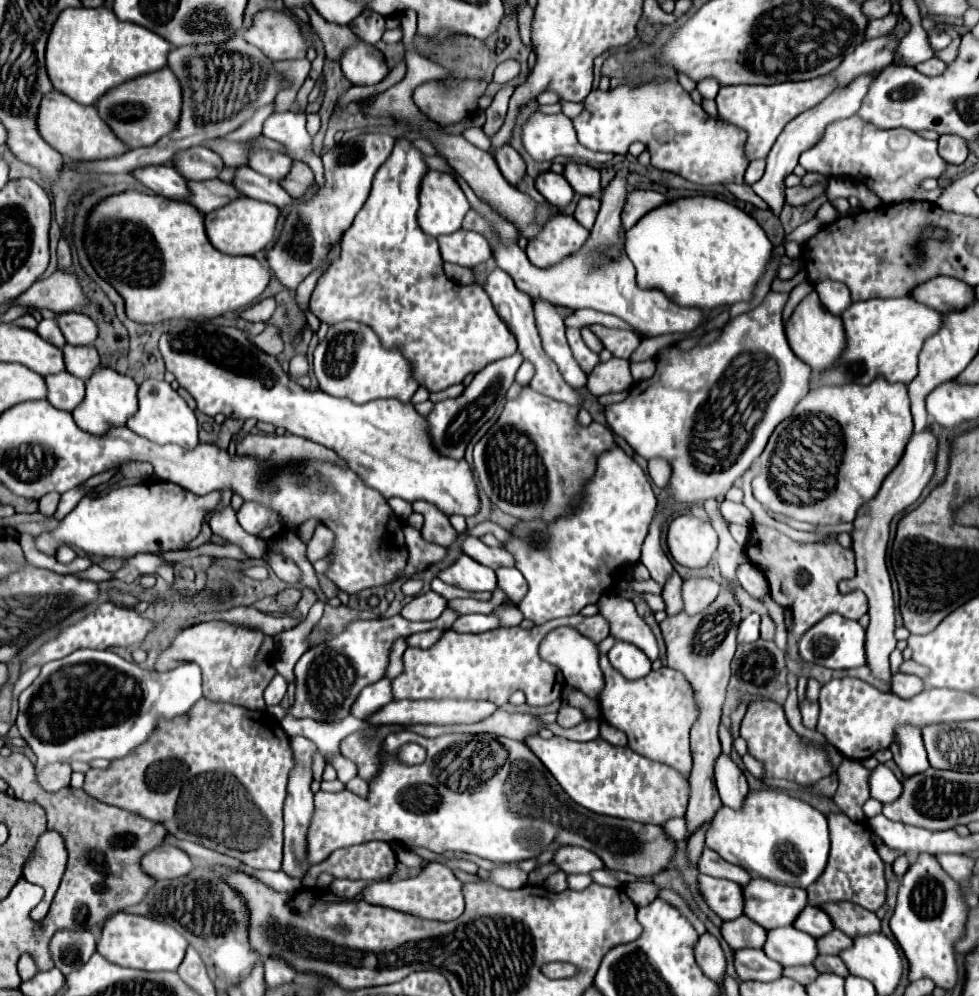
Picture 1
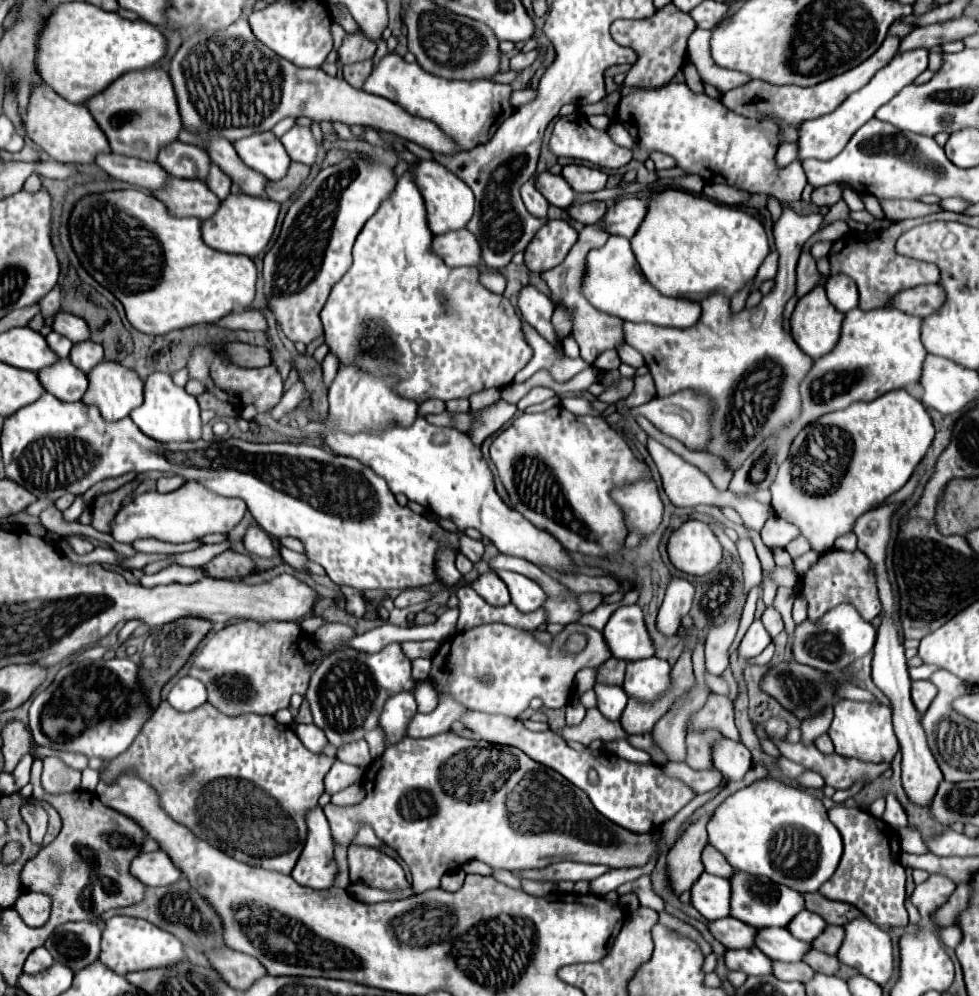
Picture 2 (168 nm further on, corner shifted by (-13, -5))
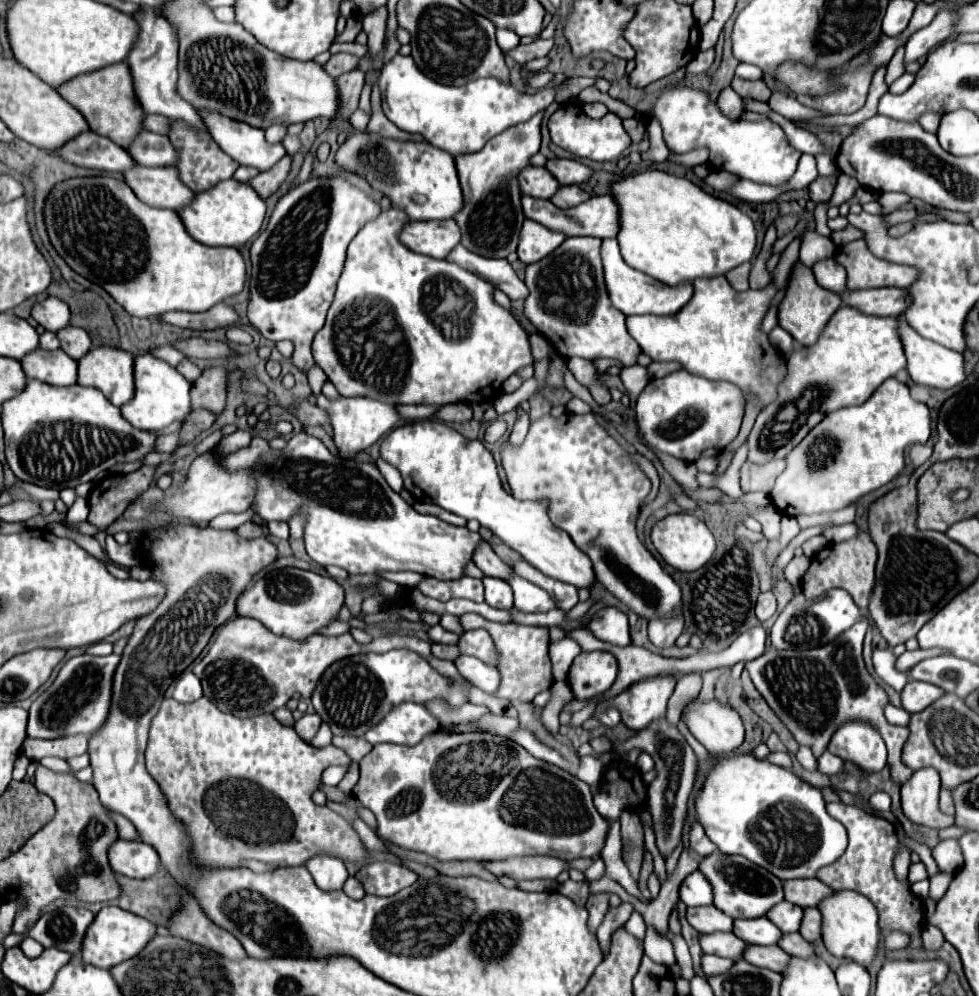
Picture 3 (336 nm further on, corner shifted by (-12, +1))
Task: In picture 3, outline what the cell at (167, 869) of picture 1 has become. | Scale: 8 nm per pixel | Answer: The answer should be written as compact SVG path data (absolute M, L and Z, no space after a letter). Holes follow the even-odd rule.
M116 840L108 848L108 862L112 872L128 878L152 876L160 868L158 852L142 840Z

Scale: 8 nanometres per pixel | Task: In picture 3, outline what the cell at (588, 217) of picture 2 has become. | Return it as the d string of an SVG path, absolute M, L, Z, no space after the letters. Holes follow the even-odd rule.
M570 184L570 186L560 186L558 192L550 198L550 202L558 208L572 208L572 206L576 206L588 198L590 198L590 194L580 190L576 184Z

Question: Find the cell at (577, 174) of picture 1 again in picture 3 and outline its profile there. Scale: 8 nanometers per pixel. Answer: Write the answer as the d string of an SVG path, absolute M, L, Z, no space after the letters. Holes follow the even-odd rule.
M552 158L544 166L562 186L566 184L580 184L586 182L592 174L592 170L576 160L564 160L564 158Z

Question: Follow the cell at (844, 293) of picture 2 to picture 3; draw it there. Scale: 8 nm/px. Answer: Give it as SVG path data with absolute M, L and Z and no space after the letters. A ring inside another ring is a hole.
M824 258L824 260L818 260L814 266L812 266L812 272L816 276L816 282L822 286L822 288L828 288L836 294L844 292L846 290L846 270L842 264L838 264L834 258Z

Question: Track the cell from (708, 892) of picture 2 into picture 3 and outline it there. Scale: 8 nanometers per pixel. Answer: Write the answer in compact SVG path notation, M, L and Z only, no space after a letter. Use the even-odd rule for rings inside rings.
M692 872L682 884L680 884L680 900L686 906L706 906L712 904L712 886L700 872Z

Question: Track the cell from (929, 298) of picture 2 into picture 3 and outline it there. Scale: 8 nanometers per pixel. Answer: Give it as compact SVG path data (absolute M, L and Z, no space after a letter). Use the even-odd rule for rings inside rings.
M868 288L844 290L842 302L870 316L902 316L910 304L910 296L902 288Z

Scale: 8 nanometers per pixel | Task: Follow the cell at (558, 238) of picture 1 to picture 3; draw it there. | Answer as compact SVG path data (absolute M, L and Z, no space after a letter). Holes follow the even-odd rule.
M524 220L518 240L518 258L524 264L534 264L544 256L548 256L552 250L556 250L562 242L564 242L564 234L546 230L534 220Z

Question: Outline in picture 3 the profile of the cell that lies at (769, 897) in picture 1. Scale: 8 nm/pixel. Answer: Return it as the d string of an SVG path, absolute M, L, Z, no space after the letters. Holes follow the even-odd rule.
M716 850L698 862L698 870L712 886L712 896L714 896L712 904L730 918L760 918L774 904L784 900L782 882L776 876L772 876L768 870L746 860L744 856L728 856Z

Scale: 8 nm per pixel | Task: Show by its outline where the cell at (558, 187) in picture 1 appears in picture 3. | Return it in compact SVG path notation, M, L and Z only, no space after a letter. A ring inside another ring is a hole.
M526 166L518 174L518 182L522 196L532 196L542 200L552 198L554 192L560 188L558 180L546 168L536 168L536 166Z

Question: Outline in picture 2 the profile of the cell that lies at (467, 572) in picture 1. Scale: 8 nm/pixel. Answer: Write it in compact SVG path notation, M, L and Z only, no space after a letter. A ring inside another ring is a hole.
M485 572L481 574L477 580L473 580L469 584L481 598L485 598L489 604L493 606L505 606L511 602L509 598L509 590L505 586L505 582L501 578L497 578L497 574L493 572Z

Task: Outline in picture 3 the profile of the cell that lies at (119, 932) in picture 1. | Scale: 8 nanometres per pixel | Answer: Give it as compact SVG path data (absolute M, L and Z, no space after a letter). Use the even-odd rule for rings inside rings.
M104 906L86 930L86 936L82 940L80 960L84 964L92 964L92 966L110 970L112 966L120 964L122 960L136 956L144 948L144 944L148 944L148 940L152 940L154 934L156 934L156 928L148 920L144 920L136 914L124 912L122 908L116 908L116 906Z

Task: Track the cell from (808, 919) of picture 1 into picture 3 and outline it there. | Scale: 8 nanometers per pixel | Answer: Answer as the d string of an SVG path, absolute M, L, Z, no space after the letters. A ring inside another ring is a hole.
M786 900L776 904L766 918L776 924L784 934L786 932L798 932L800 930L800 920L802 920L802 908L796 904L788 904Z

